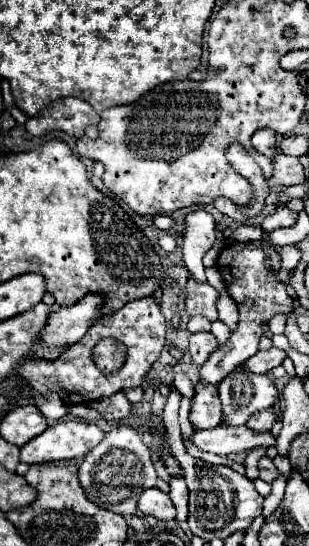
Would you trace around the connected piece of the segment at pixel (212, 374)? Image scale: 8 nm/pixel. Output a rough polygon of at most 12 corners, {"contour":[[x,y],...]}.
{"contour":[[231,242],[217,268],[239,328],[199,370],[217,386],[259,350],[263,322],[293,310],[275,248]]}

